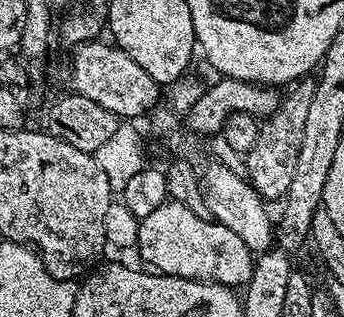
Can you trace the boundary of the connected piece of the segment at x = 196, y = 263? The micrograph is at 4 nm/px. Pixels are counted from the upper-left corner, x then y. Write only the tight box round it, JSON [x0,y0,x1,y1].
[136,201,255,288]

